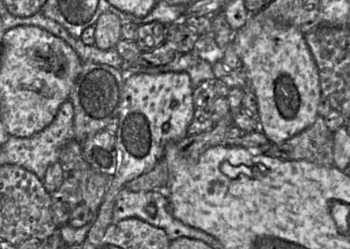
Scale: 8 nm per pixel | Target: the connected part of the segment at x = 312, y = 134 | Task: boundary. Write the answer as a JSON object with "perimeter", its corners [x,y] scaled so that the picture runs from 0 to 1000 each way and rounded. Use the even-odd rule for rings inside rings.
{"perimeter":[[[909,462],[900,490],[814,574],[831,643],[874,643],[909,663],[951,663],[951,530]]]}

